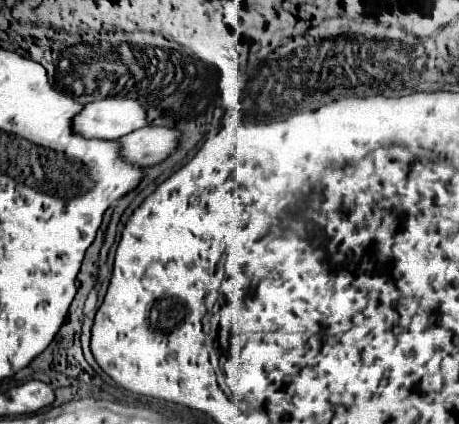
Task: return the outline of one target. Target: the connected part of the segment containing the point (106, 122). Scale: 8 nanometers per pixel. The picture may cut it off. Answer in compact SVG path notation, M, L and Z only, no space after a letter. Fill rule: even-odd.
M109 97L85 105L73 125L83 137L115 141L141 127L147 127L149 121L145 109L135 99Z

